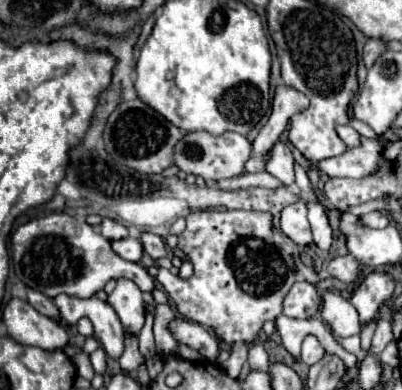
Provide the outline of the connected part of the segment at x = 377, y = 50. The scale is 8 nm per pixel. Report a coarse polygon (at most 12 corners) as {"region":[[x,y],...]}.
{"region":[[367,40],[363,64],[369,68],[385,52],[383,40]]}

